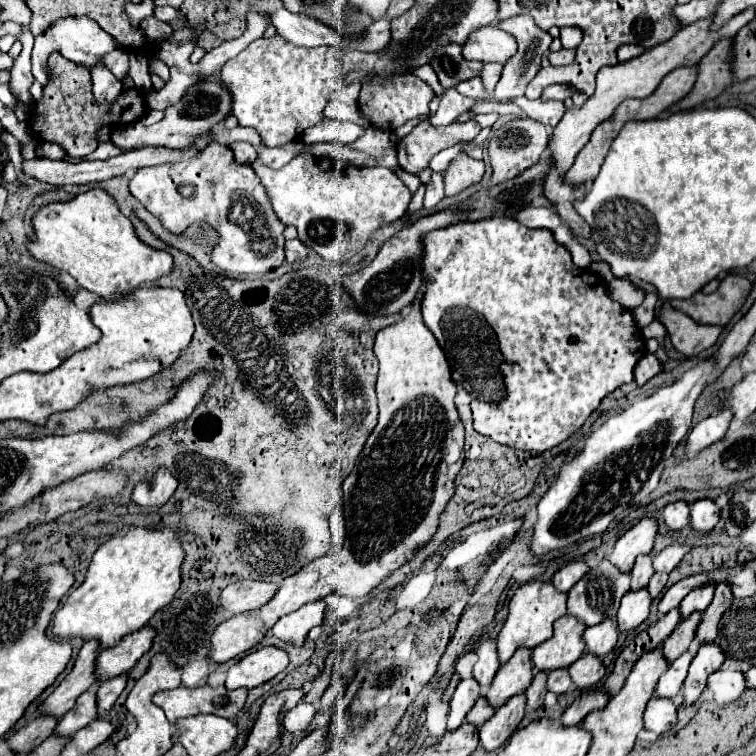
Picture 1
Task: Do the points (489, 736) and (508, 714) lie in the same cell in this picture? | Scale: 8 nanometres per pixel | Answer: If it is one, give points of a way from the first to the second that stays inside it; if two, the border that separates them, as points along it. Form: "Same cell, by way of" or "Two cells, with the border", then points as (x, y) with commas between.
Same cell, by way of (496, 724)

